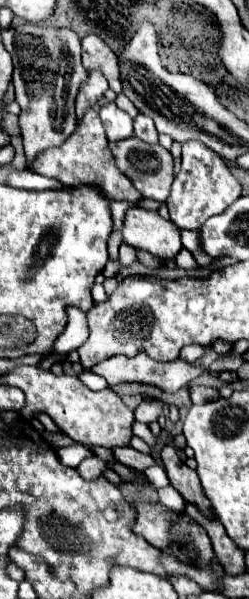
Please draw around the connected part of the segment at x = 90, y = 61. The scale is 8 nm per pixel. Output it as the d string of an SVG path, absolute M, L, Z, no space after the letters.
M89 34L81 40L82 62L88 73L100 70L116 94L122 92L118 58L97 34Z

